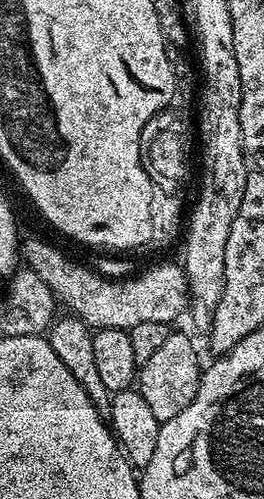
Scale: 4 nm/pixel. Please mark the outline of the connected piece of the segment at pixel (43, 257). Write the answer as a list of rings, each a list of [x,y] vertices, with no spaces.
[[[28,240],[22,244],[22,260],[46,286],[56,295],[57,301],[69,308],[67,310],[73,317],[76,317],[87,324],[92,330],[101,328],[123,328],[129,329],[139,326],[142,322],[162,322],[166,325],[173,323],[176,312],[180,312],[189,307],[188,303],[188,276],[184,273],[183,267],[176,264],[152,264],[148,269],[140,270],[135,274],[121,280],[112,280],[104,277],[87,263],[79,264],[76,260],[71,260],[60,248],[55,248],[52,244],[47,244],[44,240]]]

